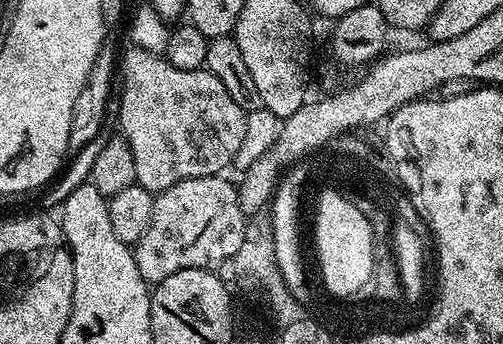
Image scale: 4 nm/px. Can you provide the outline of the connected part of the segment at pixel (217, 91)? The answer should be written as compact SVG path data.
M129 48L125 55L120 55L119 78L120 74L121 107L117 110L117 118L121 121L119 134L131 148L136 185L147 188L156 196L183 180L220 175L233 166L243 144L243 132L247 132L247 111L231 100L231 92L223 88L223 80L219 80L219 76L204 68L175 68L164 56L136 48Z

